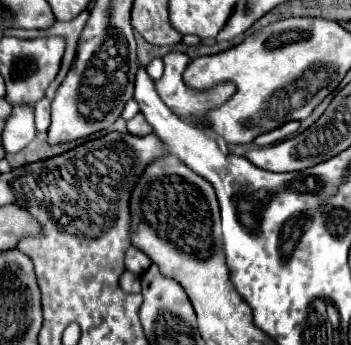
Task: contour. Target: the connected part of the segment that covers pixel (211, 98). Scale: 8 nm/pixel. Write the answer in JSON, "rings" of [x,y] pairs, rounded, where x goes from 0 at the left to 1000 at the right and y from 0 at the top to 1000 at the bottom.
{"rings":[[[519,151],[473,157],[467,168],[467,214],[444,232],[444,267],[462,296],[501,330],[564,330],[575,336],[587,319],[632,301],[667,272],[661,243],[627,243],[598,267],[541,261],[519,238],[519,209],[536,191],[536,162]]]}

